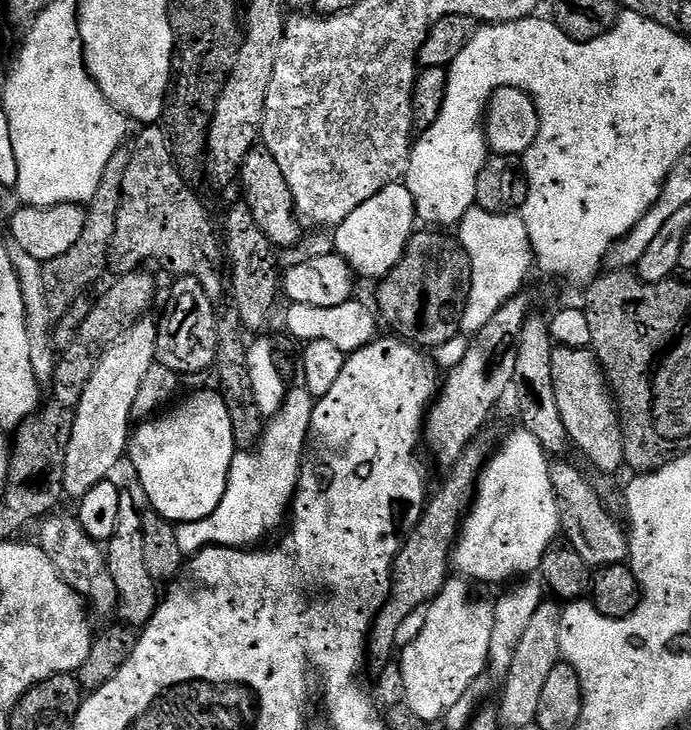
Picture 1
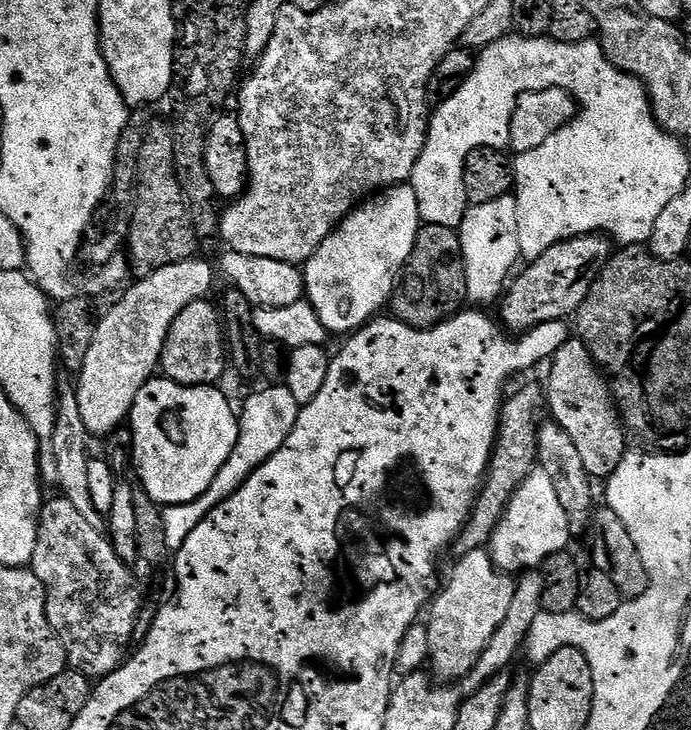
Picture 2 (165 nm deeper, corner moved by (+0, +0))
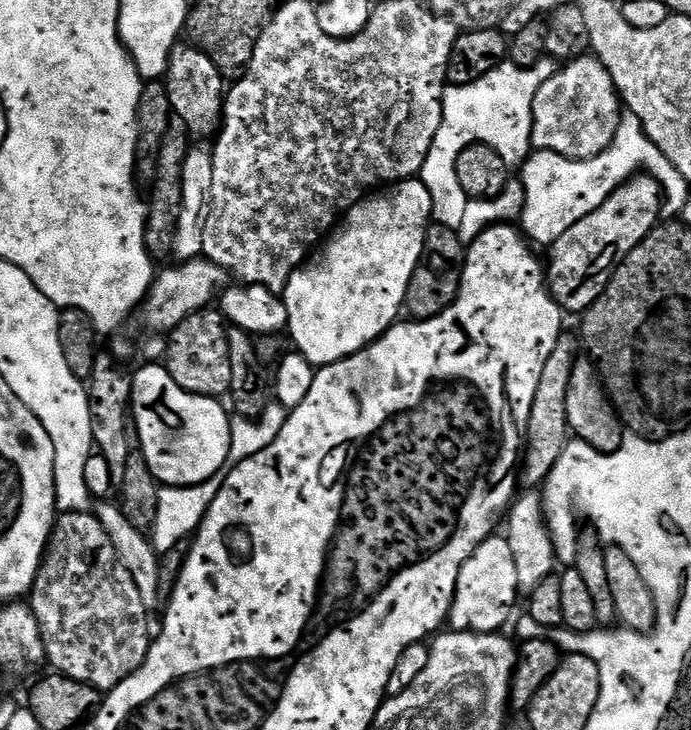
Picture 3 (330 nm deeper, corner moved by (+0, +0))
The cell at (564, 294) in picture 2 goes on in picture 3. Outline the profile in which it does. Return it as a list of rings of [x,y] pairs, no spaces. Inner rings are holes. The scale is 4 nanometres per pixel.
[[[637,174],[622,186],[618,186],[618,190],[614,190],[614,194],[610,194],[606,203],[598,206],[593,213],[583,217],[580,222],[575,222],[574,226],[570,226],[570,230],[566,230],[566,234],[559,236],[550,245],[552,261],[548,264],[548,272],[546,271],[548,291],[560,303],[560,307],[565,313],[583,314],[599,298],[602,290],[606,290],[612,273],[624,261],[626,254],[630,254],[630,250],[634,250],[634,246],[642,243],[651,234],[653,228],[661,223],[661,203],[660,183],[653,176]]]

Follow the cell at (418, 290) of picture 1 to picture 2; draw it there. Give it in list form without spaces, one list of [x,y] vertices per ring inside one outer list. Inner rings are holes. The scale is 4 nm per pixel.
[[[424,224],[390,301],[391,315],[411,328],[436,328],[465,307],[467,276],[460,233],[450,226]]]

